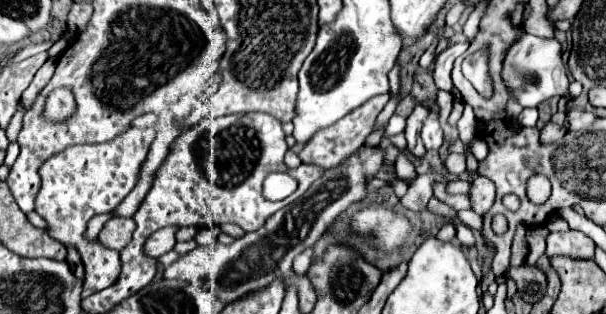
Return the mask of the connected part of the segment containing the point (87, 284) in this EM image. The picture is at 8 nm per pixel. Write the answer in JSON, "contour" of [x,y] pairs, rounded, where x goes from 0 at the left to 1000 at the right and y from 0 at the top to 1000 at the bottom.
{"contour":[[[211,408],[208,420],[201,420],[198,433],[191,433],[182,452],[172,459],[139,459],[139,465],[119,465],[109,471],[106,484],[79,503],[69,535],[66,535],[66,561],[69,561],[69,592],[66,611],[59,624],[59,675],[76,701],[76,732],[86,758],[99,764],[109,790],[125,790],[132,809],[132,828],[139,841],[139,924],[135,943],[149,943],[162,924],[172,924],[178,911],[185,911],[198,873],[198,815],[191,796],[175,790],[172,777],[165,777],[162,764],[145,764],[142,752],[142,726],[145,726],[145,701],[155,682],[168,682],[168,675],[185,675],[205,631],[208,618],[224,592],[228,580],[228,529],[238,516],[248,459],[254,452],[257,433],[257,408]]]}

